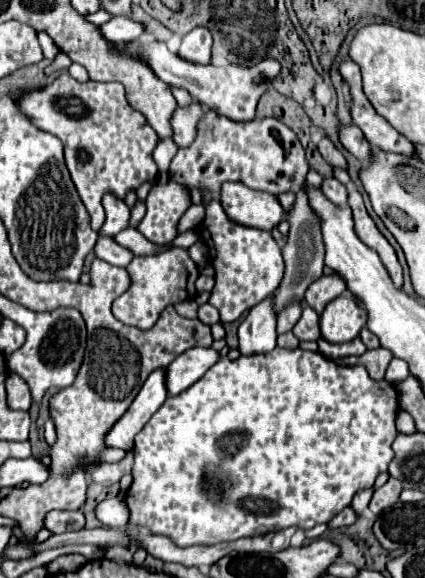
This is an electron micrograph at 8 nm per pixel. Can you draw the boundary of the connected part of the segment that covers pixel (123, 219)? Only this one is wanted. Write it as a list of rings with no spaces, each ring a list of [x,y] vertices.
[[[113,194],[103,196],[103,208],[107,212],[107,220],[105,220],[103,228],[99,230],[99,234],[115,236],[129,226],[129,206],[121,198],[117,198]]]

